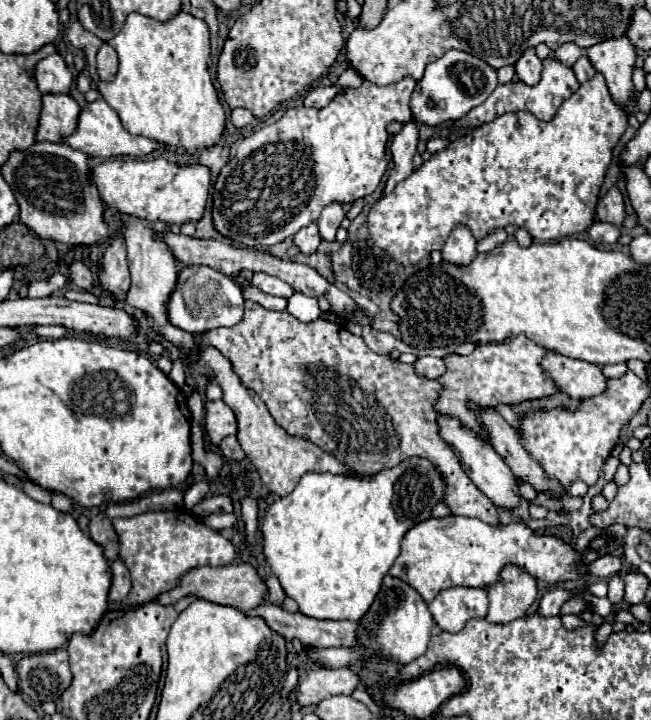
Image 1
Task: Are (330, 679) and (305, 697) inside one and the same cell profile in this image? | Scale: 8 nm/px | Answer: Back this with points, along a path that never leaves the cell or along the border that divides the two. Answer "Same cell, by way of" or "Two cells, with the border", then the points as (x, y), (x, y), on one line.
Same cell, by way of (315, 687)

